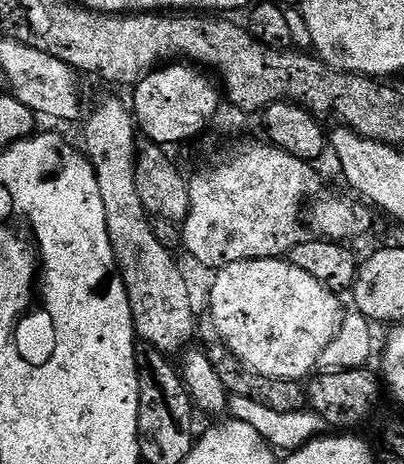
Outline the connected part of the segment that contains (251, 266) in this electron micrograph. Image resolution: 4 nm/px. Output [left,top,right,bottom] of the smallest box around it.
[208,257,346,380]

